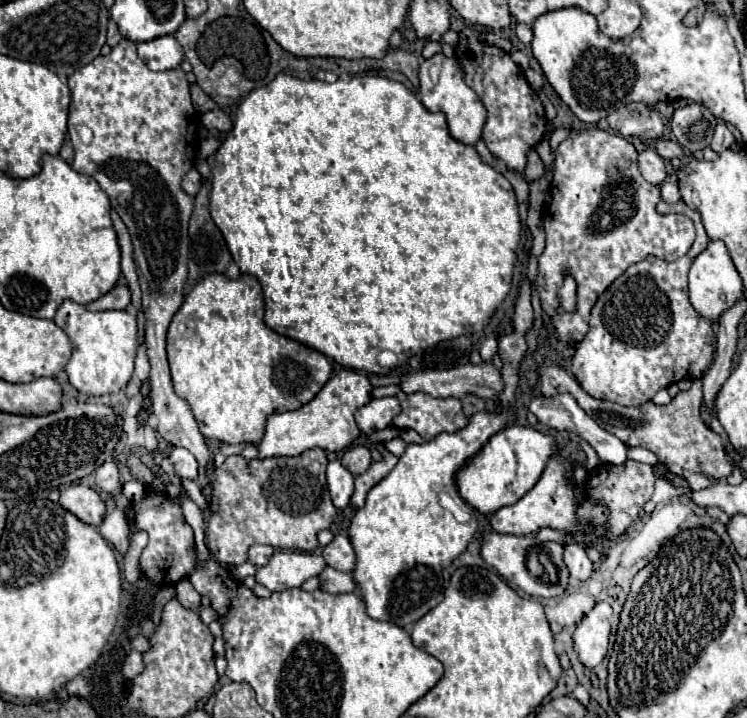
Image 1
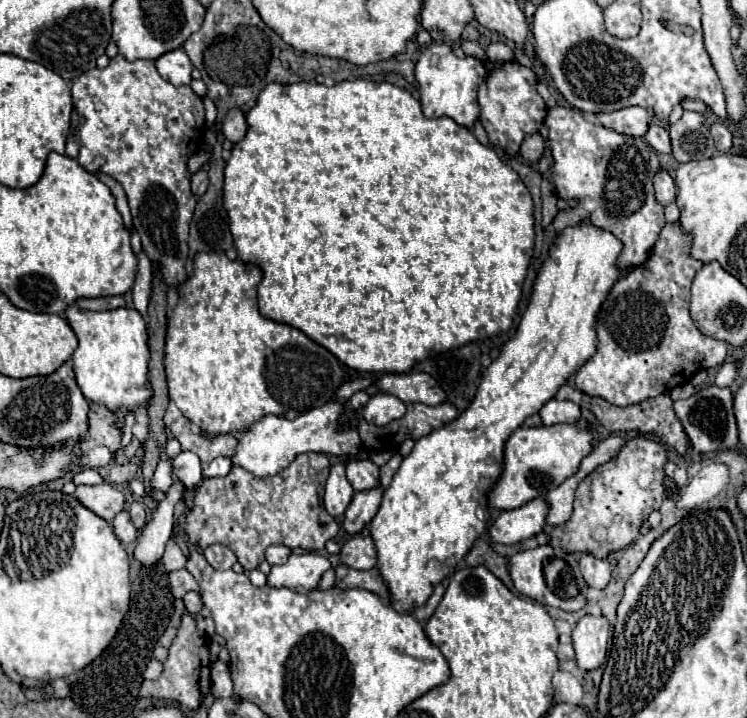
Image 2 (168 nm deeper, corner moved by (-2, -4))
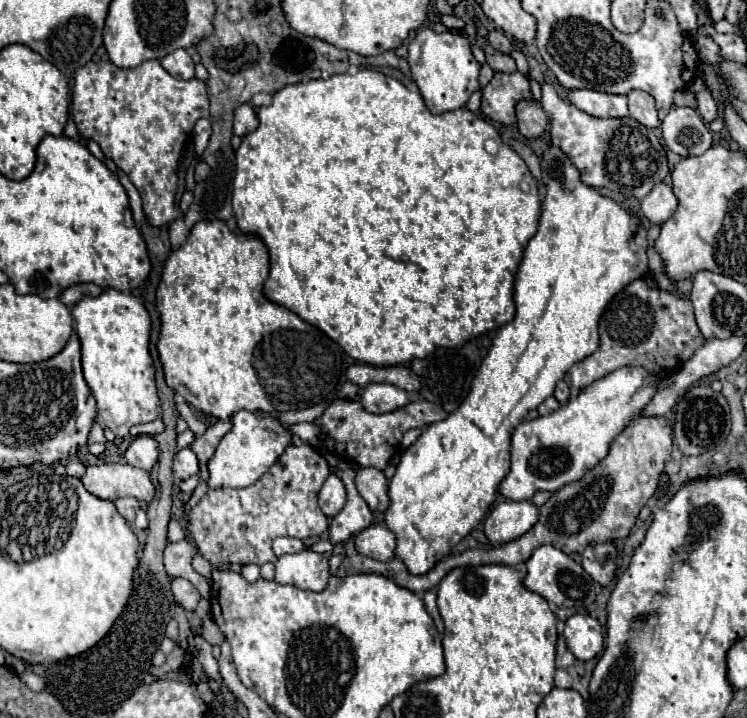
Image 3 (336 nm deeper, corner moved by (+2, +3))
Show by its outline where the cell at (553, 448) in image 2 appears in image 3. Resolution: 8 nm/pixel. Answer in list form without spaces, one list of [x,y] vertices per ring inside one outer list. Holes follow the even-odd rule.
[[[625,366],[597,380],[559,410],[521,422],[511,436],[511,470],[503,478],[499,492],[507,500],[531,500],[537,490],[557,492],[565,484],[579,480],[607,456],[611,440],[645,408],[657,392],[657,380],[643,368]]]

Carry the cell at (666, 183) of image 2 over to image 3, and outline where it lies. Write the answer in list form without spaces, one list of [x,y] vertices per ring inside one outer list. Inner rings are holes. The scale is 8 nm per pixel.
[[[665,182],[655,184],[655,188],[645,196],[641,202],[641,214],[651,224],[663,224],[677,208],[677,198],[673,194],[673,188]]]

